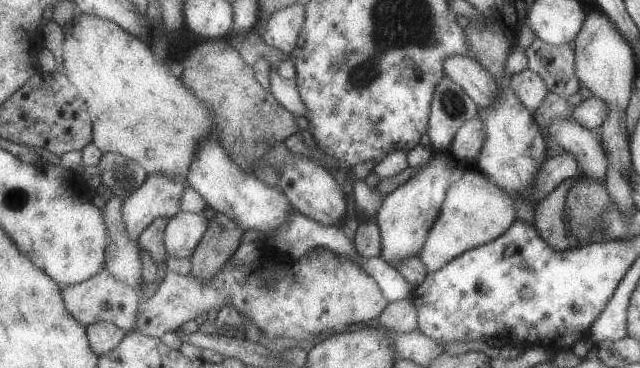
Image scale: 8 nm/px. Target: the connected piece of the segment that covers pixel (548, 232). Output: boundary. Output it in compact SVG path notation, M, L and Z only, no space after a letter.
M576 178L566 181L544 198L536 208L536 221L542 237L551 243L558 251L570 248L566 225L566 198L569 189L578 181Z

